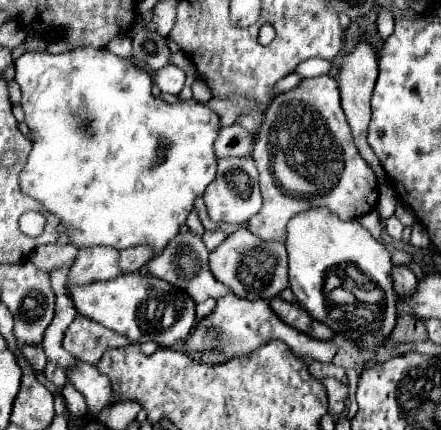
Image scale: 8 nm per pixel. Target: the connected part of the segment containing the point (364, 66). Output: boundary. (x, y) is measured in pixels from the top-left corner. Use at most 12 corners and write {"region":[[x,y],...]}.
{"region":[[362,40],[338,74],[342,108],[356,148],[376,176],[382,170],[366,142],[378,56]]}

